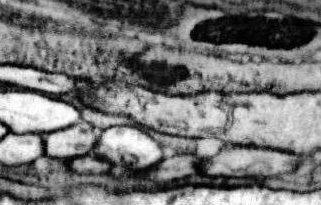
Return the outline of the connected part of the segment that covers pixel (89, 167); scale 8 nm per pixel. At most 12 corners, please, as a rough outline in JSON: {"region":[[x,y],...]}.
{"region":[[94,153],[76,157],[76,173],[110,173],[112,163]]}

